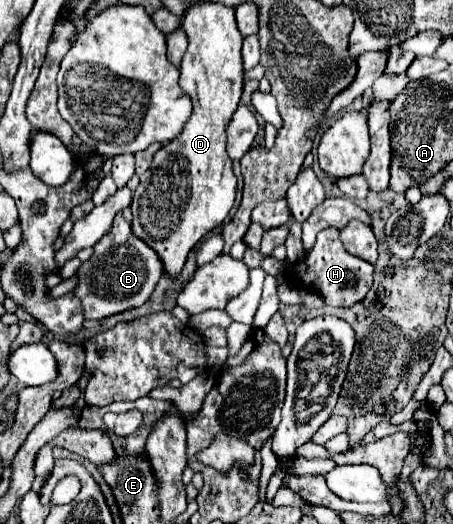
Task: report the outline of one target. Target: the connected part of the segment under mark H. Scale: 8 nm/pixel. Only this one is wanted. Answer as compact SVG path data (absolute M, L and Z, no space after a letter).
M323 229L317 235L313 249L307 251L305 259L299 265L291 267L291 271L287 269L287 275L291 275L293 281L297 281L297 285L301 285L303 289L315 291L317 295L321 295L325 305L329 305L329 307L355 305L369 293L369 289L373 285L373 265L355 255L349 255L343 249L343 243L339 241L337 229Z

